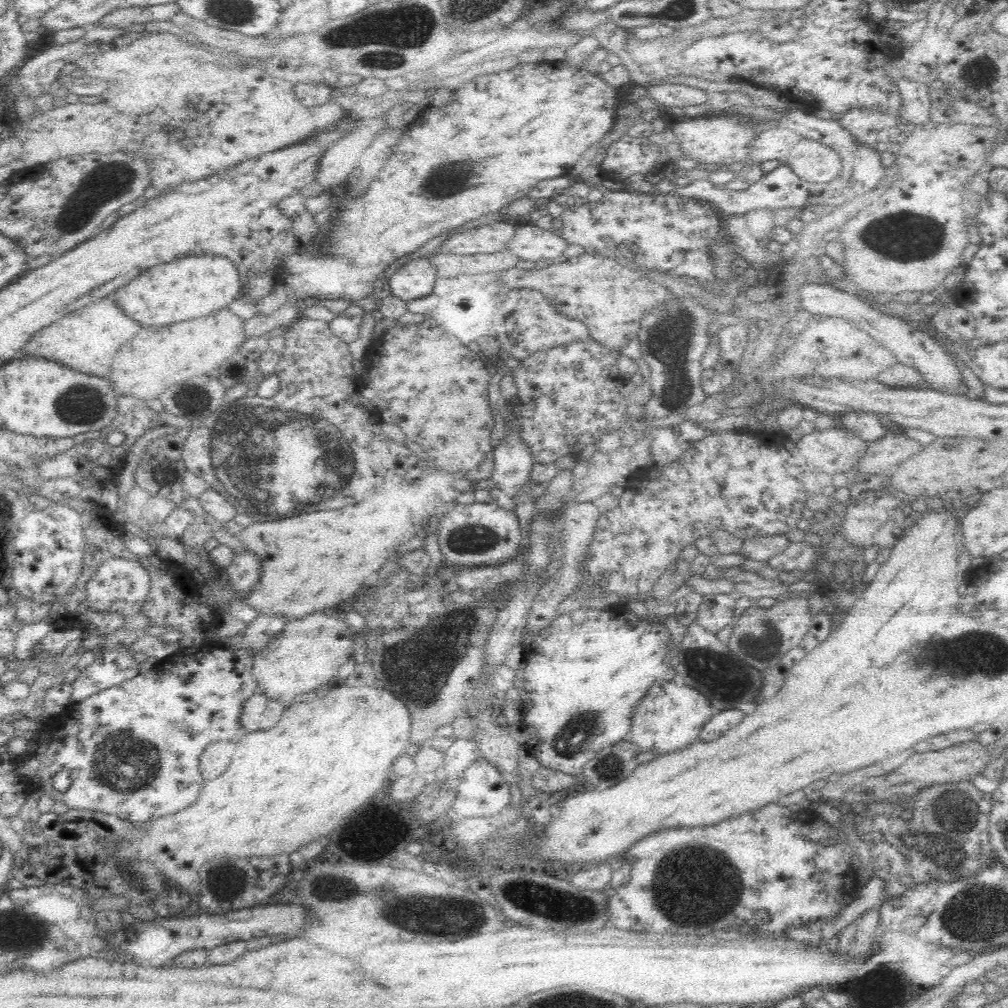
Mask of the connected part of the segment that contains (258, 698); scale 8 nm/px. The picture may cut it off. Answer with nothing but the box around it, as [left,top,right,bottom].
[240,694,288,734]

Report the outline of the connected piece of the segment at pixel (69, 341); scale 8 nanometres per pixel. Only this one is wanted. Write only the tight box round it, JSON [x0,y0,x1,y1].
[21,298,140,377]

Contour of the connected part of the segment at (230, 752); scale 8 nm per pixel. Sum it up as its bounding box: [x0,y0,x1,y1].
[199,742,236,781]

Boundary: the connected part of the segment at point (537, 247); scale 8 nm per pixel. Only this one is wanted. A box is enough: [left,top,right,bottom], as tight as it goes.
[507,225,569,265]

